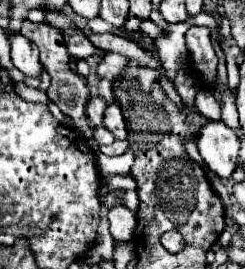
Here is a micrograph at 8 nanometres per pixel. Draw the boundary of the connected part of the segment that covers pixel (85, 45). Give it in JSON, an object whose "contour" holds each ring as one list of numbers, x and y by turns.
{"contour":[[67,31,67,53,73,61,81,61,87,59,95,53,95,47,91,45,91,41,85,39,85,35,81,35,81,31]]}

